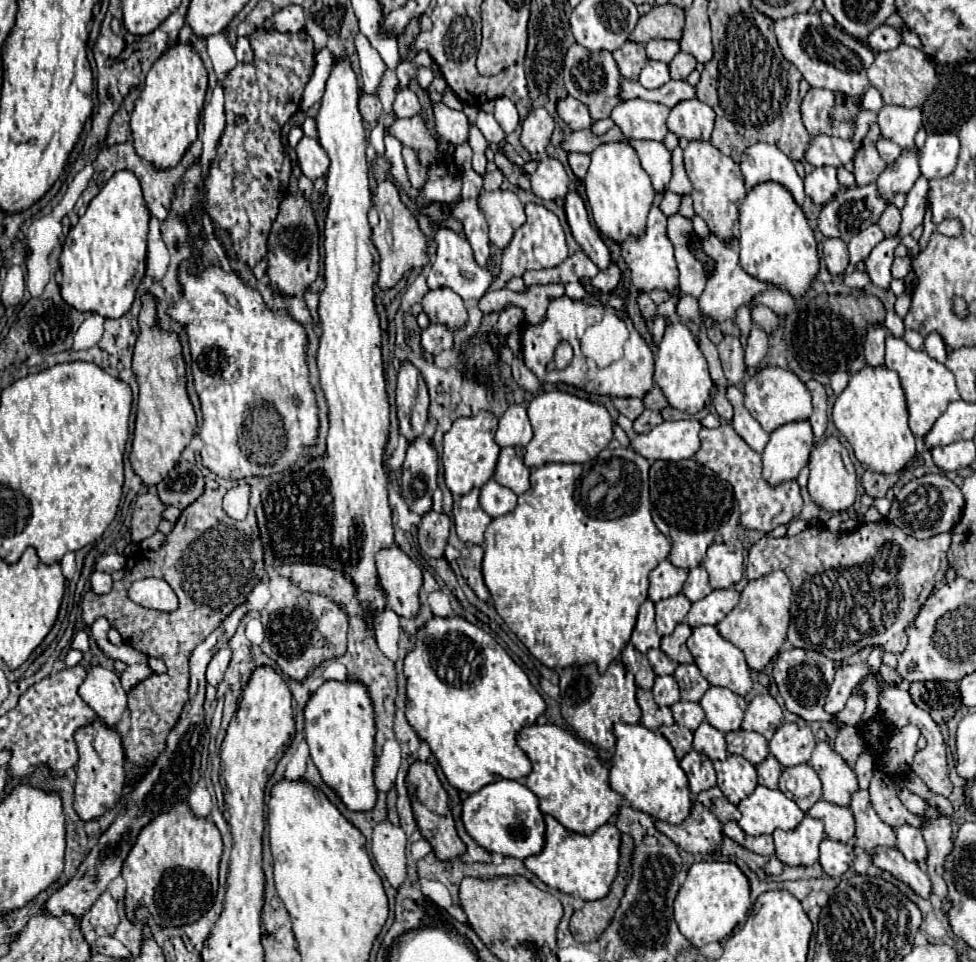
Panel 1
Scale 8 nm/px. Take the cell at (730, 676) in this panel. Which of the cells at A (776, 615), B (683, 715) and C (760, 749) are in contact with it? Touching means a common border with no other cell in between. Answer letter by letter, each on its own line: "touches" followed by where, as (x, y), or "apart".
A: touches (737, 647)
B: apart
C: apart

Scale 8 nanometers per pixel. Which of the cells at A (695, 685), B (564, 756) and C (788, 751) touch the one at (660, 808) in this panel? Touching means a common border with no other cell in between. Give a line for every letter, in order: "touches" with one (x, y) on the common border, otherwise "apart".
A: apart
B: touches (610, 783)
C: apart

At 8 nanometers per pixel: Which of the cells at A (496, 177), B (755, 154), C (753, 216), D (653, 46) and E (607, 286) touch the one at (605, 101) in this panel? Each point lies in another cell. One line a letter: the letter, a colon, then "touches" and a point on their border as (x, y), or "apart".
A: apart
B: apart
C: apart
D: apart
E: apart

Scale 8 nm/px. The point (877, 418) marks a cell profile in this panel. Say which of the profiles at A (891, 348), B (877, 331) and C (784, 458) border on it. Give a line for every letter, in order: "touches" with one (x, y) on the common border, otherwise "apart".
A: touches (904, 396)
B: touches (874, 367)
C: apart

